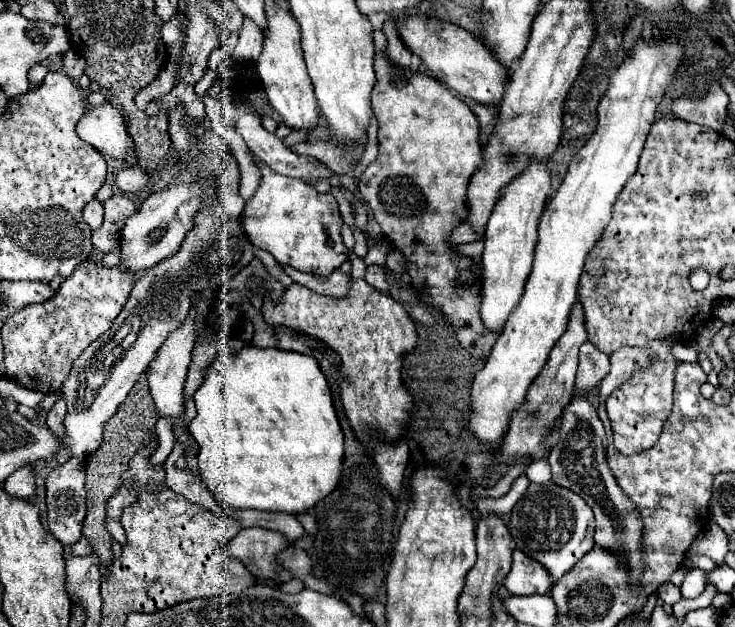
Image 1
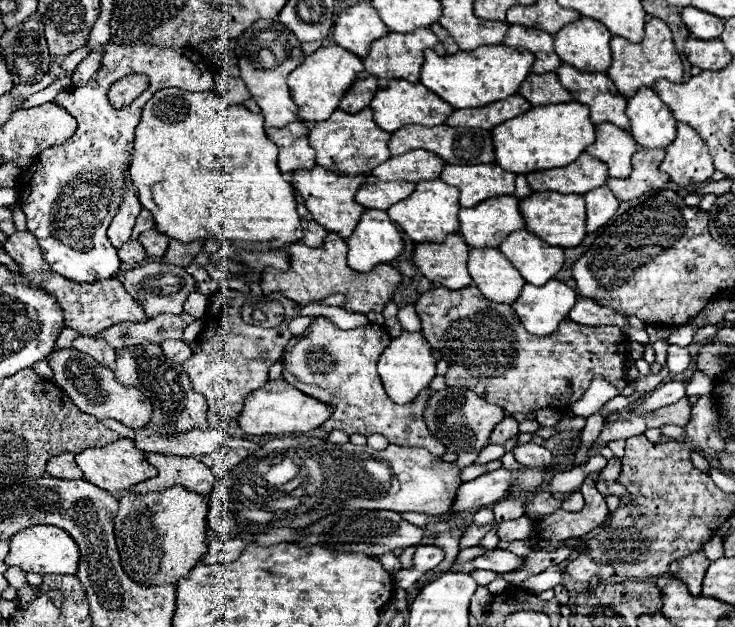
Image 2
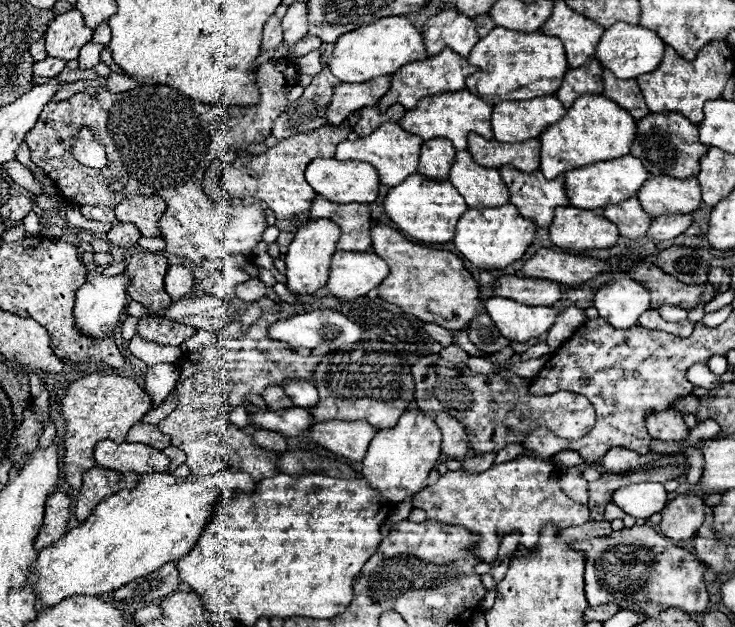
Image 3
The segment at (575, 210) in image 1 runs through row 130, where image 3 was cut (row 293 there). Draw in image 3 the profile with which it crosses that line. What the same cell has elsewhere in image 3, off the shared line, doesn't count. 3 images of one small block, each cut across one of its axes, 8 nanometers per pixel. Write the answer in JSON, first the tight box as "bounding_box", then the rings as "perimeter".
{"bounding_box":[594,280,650,328],"perimeter":[[[608,280],[594,294],[594,308],[614,328],[630,328],[642,312],[650,310],[650,292],[636,280]]]}

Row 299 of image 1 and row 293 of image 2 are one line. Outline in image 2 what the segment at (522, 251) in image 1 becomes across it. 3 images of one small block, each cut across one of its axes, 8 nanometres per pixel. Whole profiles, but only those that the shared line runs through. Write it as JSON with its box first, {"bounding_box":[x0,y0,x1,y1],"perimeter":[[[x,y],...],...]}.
{"bounding_box":[468,248,524,304],"perimeter":[[[472,248],[468,272],[478,290],[498,304],[512,304],[524,288],[520,272],[516,272],[516,268],[508,264],[506,256],[496,248]]]}

